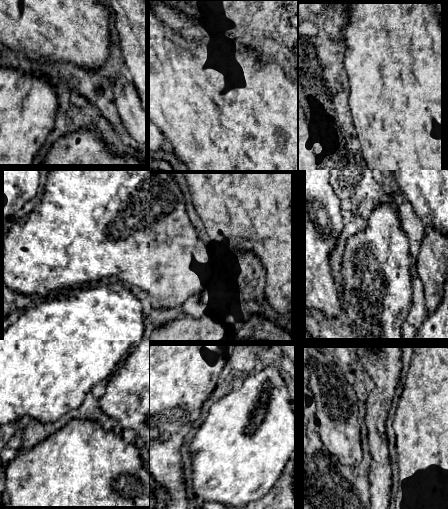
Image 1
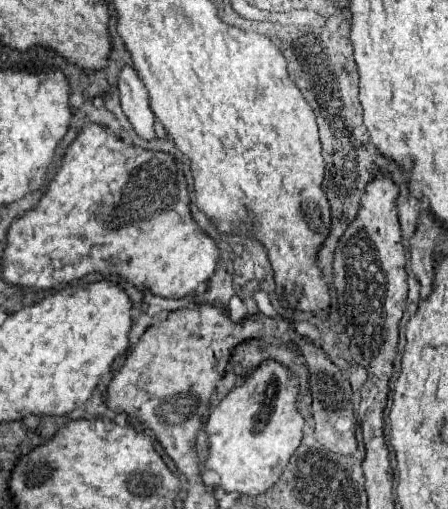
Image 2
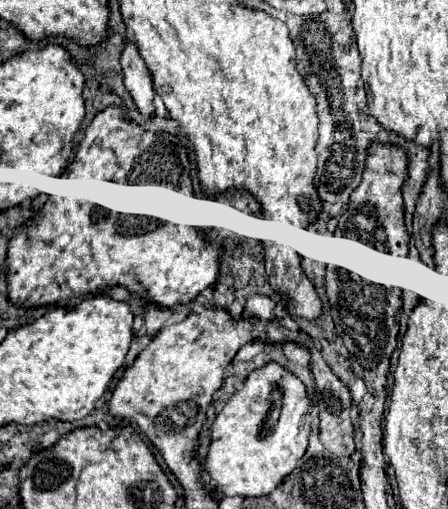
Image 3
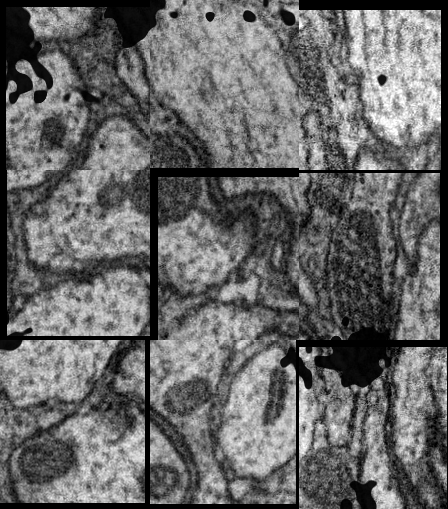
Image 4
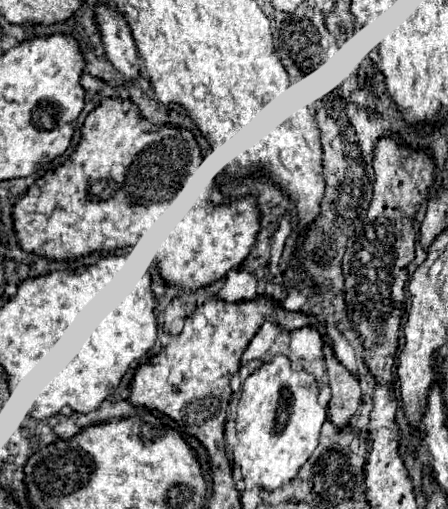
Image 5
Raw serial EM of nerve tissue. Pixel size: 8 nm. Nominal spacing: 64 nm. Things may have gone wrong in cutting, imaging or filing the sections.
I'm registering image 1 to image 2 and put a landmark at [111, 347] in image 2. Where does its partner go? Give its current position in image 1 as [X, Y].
[119, 346]

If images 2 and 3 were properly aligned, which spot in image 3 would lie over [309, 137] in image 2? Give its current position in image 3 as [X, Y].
[307, 129]

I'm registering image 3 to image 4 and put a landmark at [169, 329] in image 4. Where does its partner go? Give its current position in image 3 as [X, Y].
[156, 336]

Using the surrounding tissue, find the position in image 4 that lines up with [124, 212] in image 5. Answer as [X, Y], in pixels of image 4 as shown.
[141, 216]

